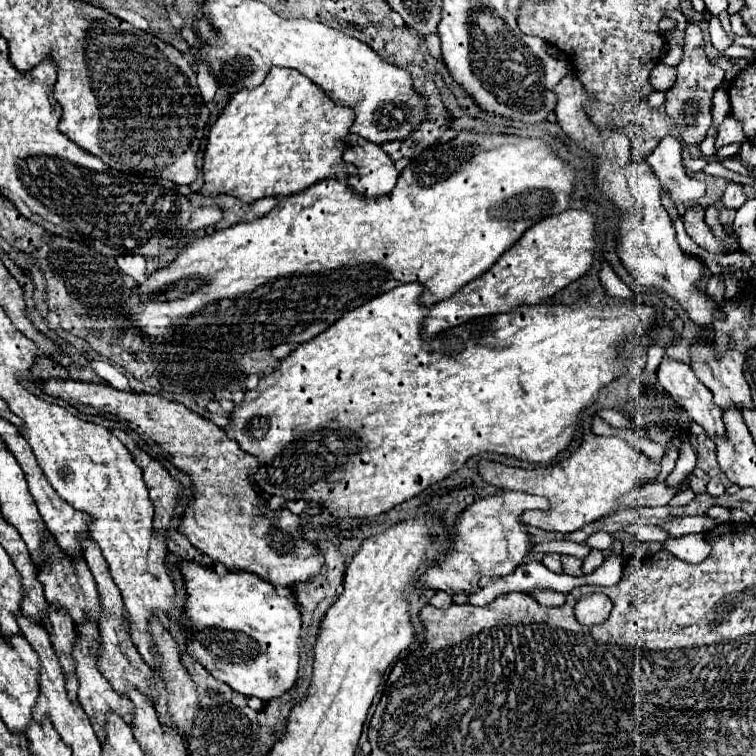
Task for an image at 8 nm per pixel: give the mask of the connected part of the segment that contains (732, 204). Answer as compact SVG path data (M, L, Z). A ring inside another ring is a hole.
M727 180L727 188L725 188L725 194L723 194L725 208L735 208L737 210L745 204L745 200L747 200L747 196L743 192L743 184Z

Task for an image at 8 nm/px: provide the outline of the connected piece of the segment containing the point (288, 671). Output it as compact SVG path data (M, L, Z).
M195 562L179 564L185 576L187 586L187 604L181 624L187 632L189 626L189 644L187 650L199 658L199 662L215 674L221 682L229 684L233 690L255 696L263 702L283 696L297 682L297 662L301 646L301 614L293 598L277 592L273 584L267 584L263 578L251 572L227 572L219 576L213 568L205 568Z

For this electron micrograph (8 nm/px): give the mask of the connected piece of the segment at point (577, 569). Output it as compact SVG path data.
M561 556L561 562L563 562L565 574L569 574L569 576L581 576L581 574L583 574L583 570L581 570L581 560L579 560L579 558Z

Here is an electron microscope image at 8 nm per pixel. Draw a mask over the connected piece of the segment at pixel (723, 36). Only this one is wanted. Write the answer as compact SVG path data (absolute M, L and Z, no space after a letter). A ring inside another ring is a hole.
M709 14L709 32L711 32L711 42L717 50L725 50L729 44L733 44L733 40L729 38L729 34L721 28L719 18Z

